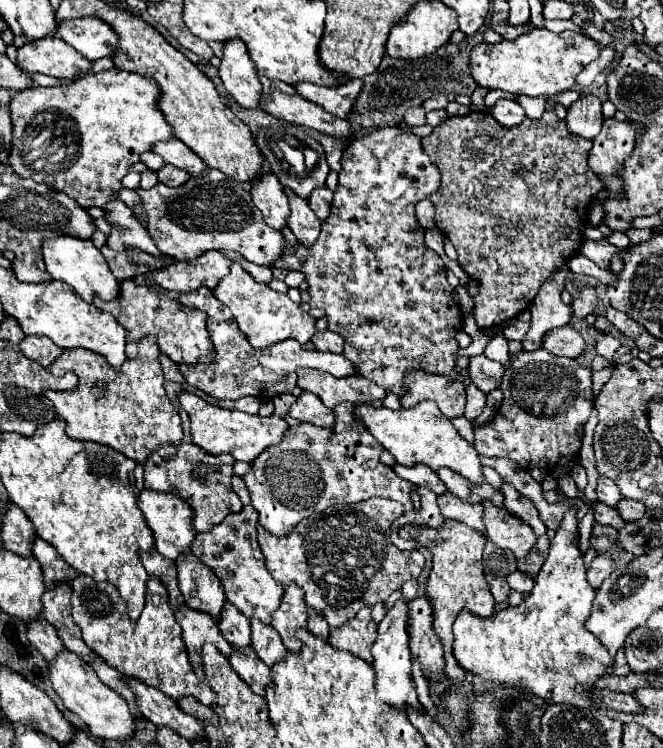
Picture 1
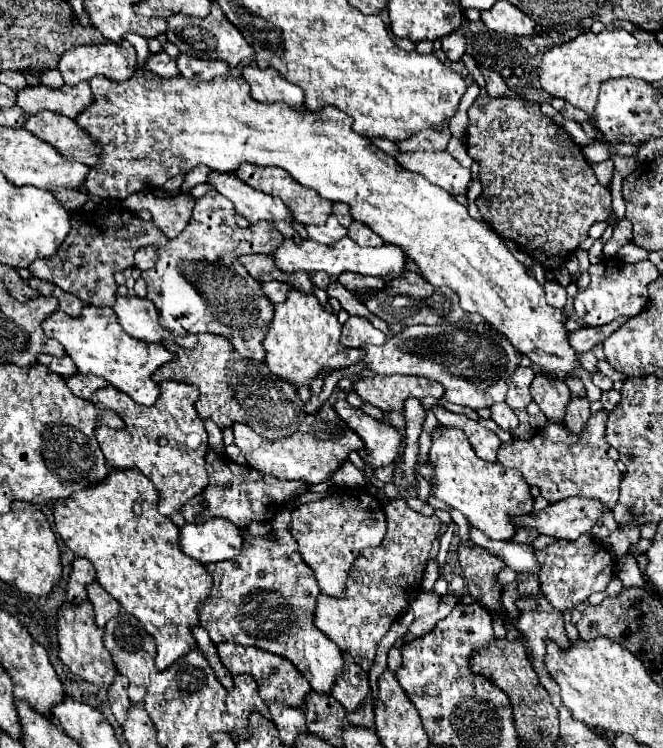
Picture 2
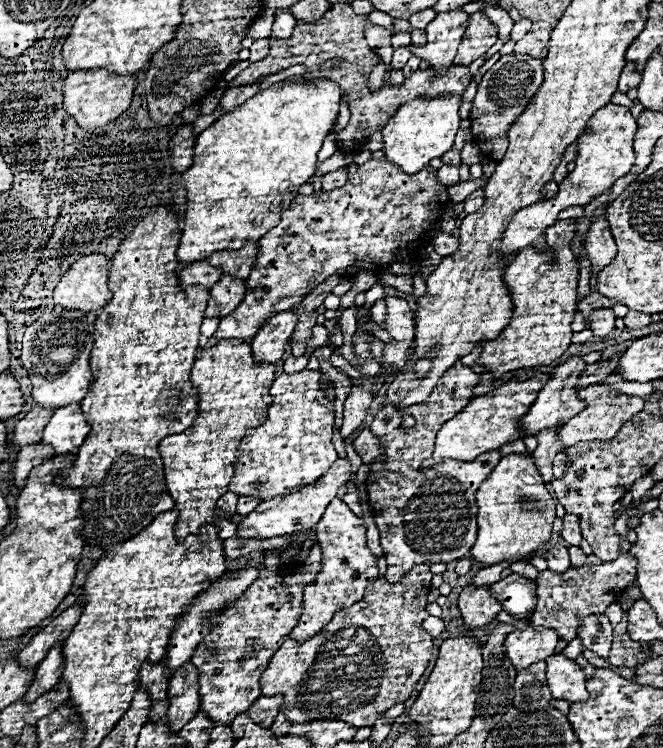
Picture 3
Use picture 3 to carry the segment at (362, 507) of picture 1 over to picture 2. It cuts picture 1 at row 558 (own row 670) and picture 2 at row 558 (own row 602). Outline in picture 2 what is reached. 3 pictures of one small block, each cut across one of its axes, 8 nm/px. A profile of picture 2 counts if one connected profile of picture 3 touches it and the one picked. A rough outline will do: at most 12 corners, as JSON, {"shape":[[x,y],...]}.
{"shape":[[384,507],[346,594],[316,598],[316,628],[372,668],[380,638],[420,592],[438,516]]}

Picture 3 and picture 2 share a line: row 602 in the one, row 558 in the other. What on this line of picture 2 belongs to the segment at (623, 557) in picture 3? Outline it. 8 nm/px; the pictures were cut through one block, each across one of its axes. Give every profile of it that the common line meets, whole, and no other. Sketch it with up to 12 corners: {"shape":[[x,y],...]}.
{"shape":[[590,534],[536,550],[558,610],[606,590],[614,560]]}

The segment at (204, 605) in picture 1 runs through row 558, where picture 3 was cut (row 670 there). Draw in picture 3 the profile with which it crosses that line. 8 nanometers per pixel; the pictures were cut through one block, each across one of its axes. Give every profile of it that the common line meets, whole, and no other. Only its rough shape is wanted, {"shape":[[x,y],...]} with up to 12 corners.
{"shape":[[186,662],[170,678],[168,722],[180,732],[200,710],[198,668]]}

